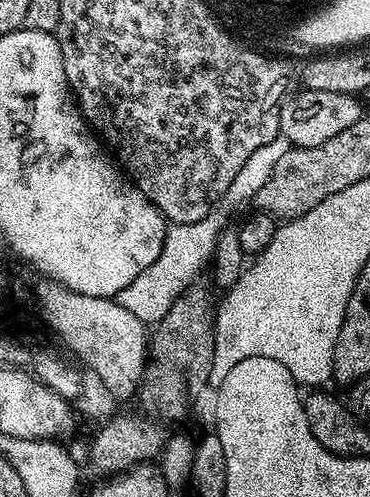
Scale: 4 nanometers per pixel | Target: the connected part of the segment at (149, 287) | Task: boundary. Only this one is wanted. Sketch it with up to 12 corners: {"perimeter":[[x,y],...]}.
{"perimeter":[[211,215],[170,225],[156,263],[119,291],[118,305],[162,321],[211,264]]}

